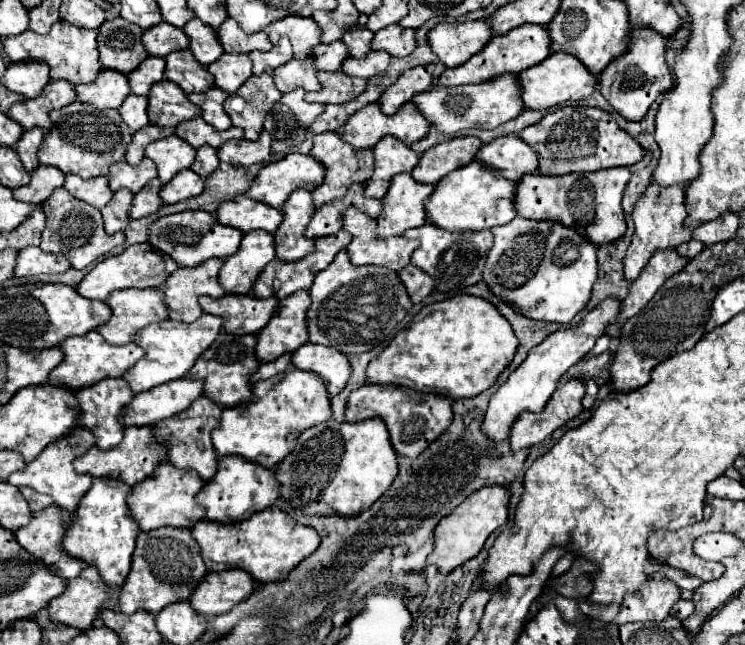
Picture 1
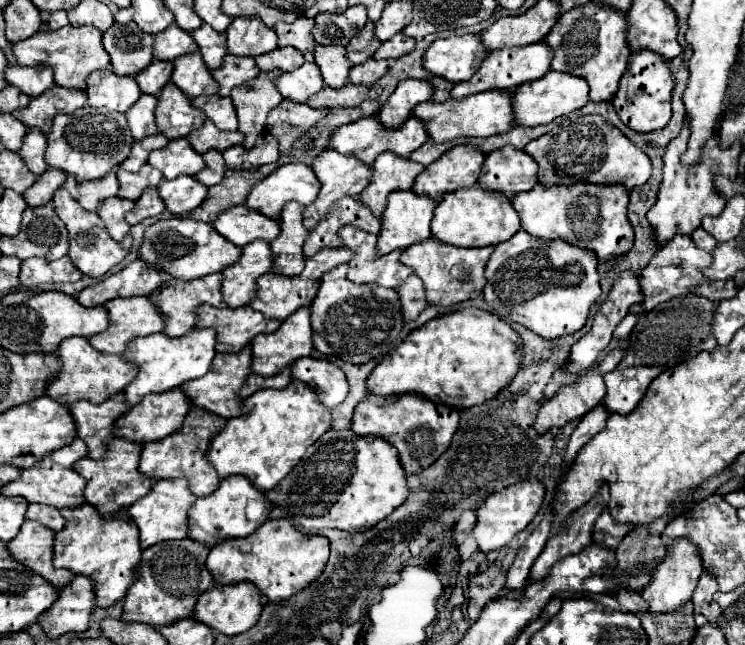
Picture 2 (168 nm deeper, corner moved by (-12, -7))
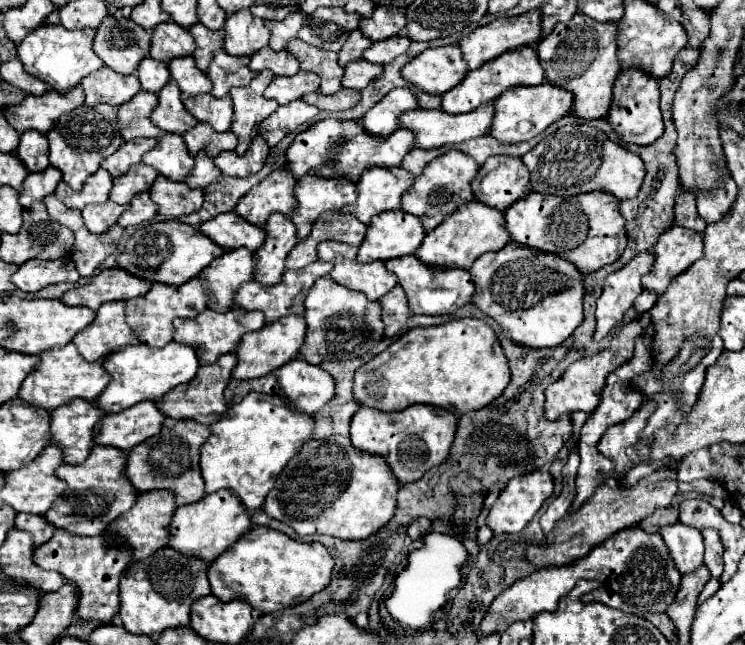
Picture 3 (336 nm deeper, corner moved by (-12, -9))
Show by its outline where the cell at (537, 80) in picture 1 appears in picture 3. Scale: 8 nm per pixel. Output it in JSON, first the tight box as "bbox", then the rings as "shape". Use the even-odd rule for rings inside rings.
{"bbox":[490,84,572,144],"shape":[[[538,84],[534,88],[520,86],[516,90],[506,90],[494,102],[494,120],[490,126],[490,136],[494,136],[500,144],[524,142],[542,134],[550,124],[570,114],[570,110],[572,110],[572,94],[552,84]]]}

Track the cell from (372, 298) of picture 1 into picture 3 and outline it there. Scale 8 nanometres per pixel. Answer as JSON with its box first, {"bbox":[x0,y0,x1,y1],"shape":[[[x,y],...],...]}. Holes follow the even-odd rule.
{"bbox":[300,278,384,366],"shape":[[[320,278],[308,292],[304,300],[304,320],[306,320],[306,338],[304,344],[300,346],[300,356],[314,366],[320,366],[324,360],[352,360],[352,358],[362,358],[370,360],[374,356],[376,344],[384,338],[382,336],[382,318],[380,318],[380,302],[368,302],[364,294],[356,294],[354,290],[340,288],[336,282],[330,278]]]}

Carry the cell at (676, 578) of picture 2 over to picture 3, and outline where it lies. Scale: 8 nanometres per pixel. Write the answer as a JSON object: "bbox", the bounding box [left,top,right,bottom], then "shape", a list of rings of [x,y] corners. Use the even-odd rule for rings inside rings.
{"bbox":[660,522,704,574],"shape":[[[674,522],[670,526],[662,526],[660,534],[662,534],[666,546],[670,548],[670,554],[674,558],[678,570],[682,570],[682,574],[692,572],[692,570],[696,570],[696,566],[702,564],[704,542],[702,542],[700,530],[686,526],[682,522]]]}

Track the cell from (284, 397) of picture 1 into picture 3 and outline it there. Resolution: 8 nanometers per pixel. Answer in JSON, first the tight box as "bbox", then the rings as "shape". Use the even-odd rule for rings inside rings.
{"bbox":[200,394,312,512],"shape":[[[248,394],[242,402],[230,406],[218,422],[210,424],[210,436],[200,450],[200,472],[206,482],[206,494],[232,490],[248,512],[258,510],[268,490],[272,490],[276,474],[312,438],[312,430],[312,416],[292,410],[282,396]]]}

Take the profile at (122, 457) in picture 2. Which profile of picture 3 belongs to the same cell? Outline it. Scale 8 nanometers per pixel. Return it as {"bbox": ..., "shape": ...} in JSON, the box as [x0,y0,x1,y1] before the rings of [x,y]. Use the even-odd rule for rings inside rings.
{"bbox":[46,446,138,536],"shape":[[[94,446],[82,464],[58,466],[56,476],[68,484],[68,496],[72,498],[66,498],[66,502],[54,504],[48,510],[46,520],[54,528],[62,528],[74,536],[104,534],[106,526],[114,518],[118,518],[124,510],[130,510],[134,506],[134,500],[138,494],[136,490],[132,490],[132,484],[124,478],[124,458],[126,458],[126,452],[118,448]]]}

